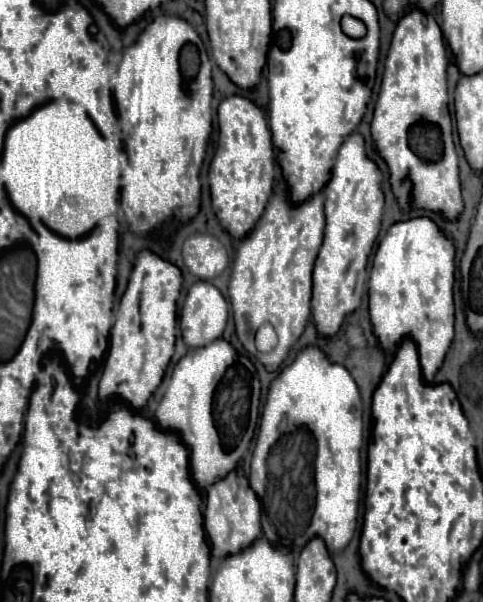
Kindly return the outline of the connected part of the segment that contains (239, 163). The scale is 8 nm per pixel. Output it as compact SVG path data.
M226 98L218 108L218 124L220 142L208 172L212 208L224 230L234 240L240 240L244 232L252 232L252 224L260 220L260 212L264 212L264 204L268 204L268 196L272 196L272 184L278 176L276 148L264 112L248 98Z

